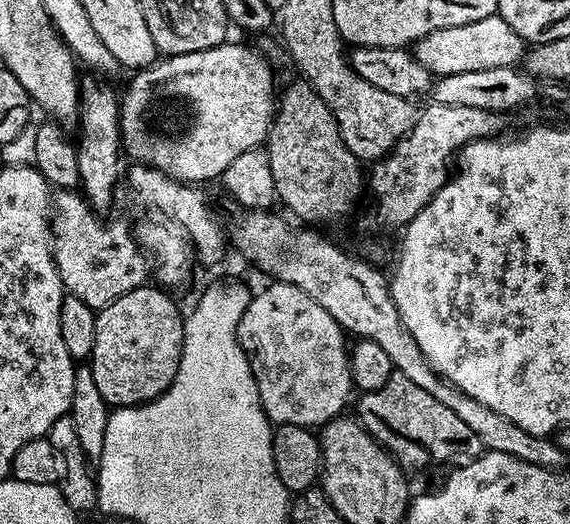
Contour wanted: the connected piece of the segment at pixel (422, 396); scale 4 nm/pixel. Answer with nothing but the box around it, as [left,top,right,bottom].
[353,372,484,470]

